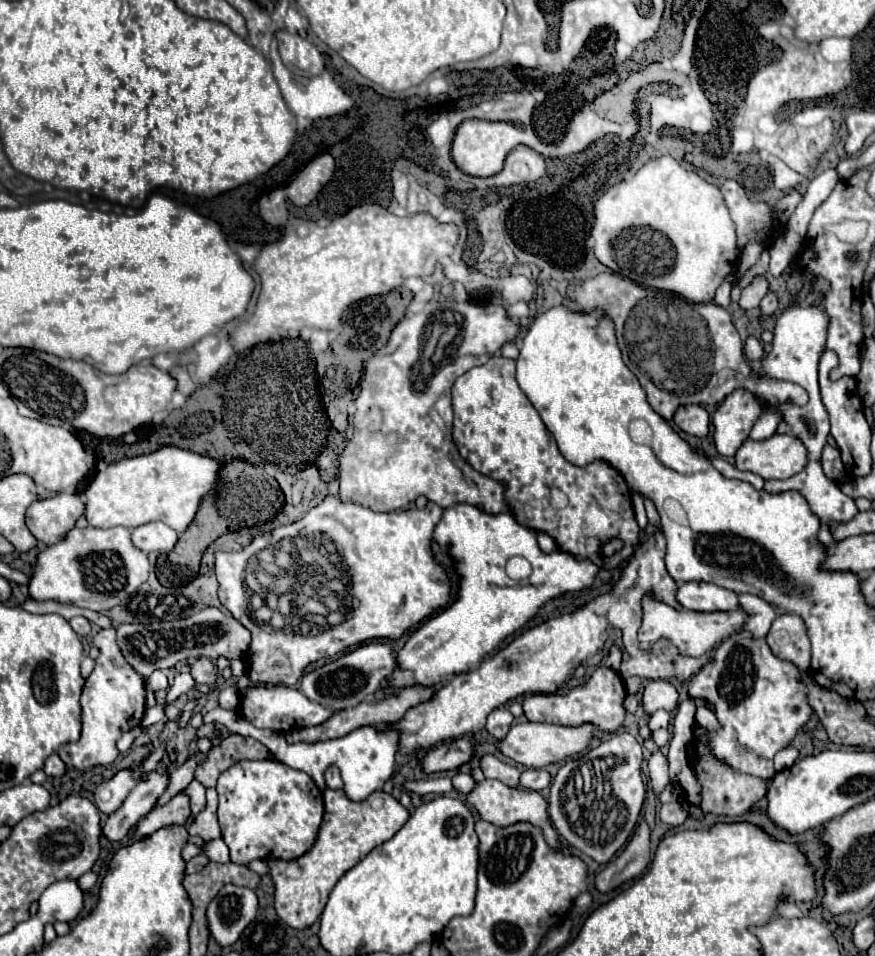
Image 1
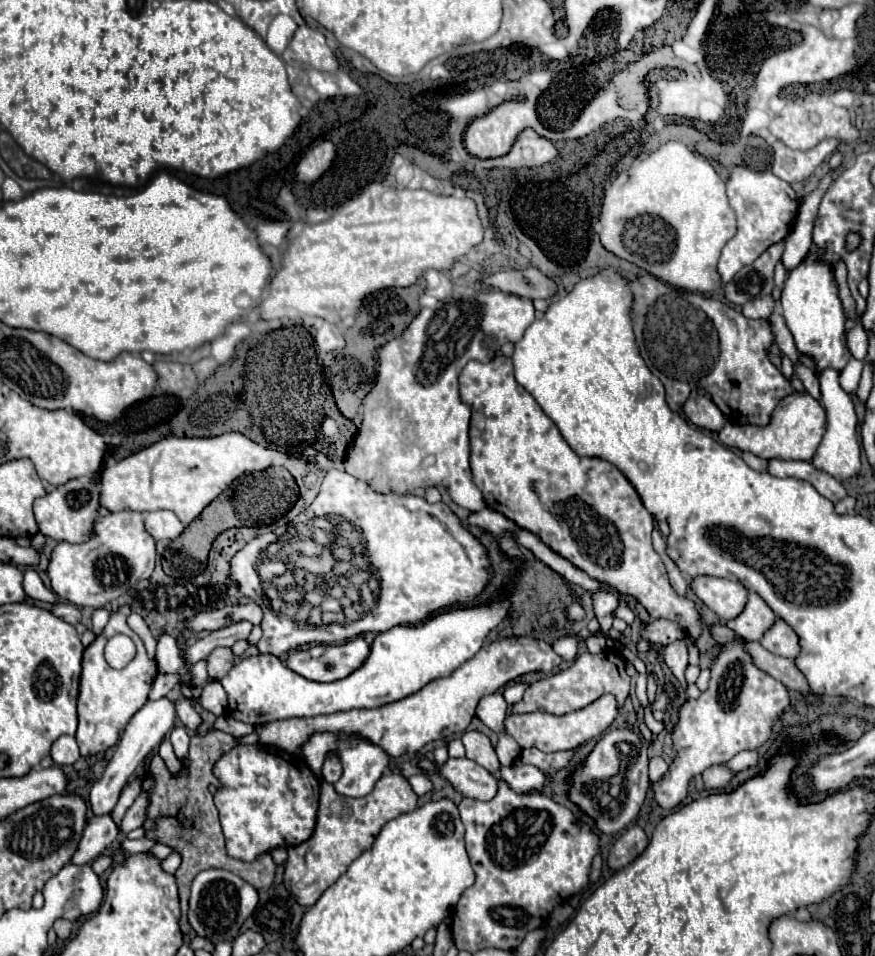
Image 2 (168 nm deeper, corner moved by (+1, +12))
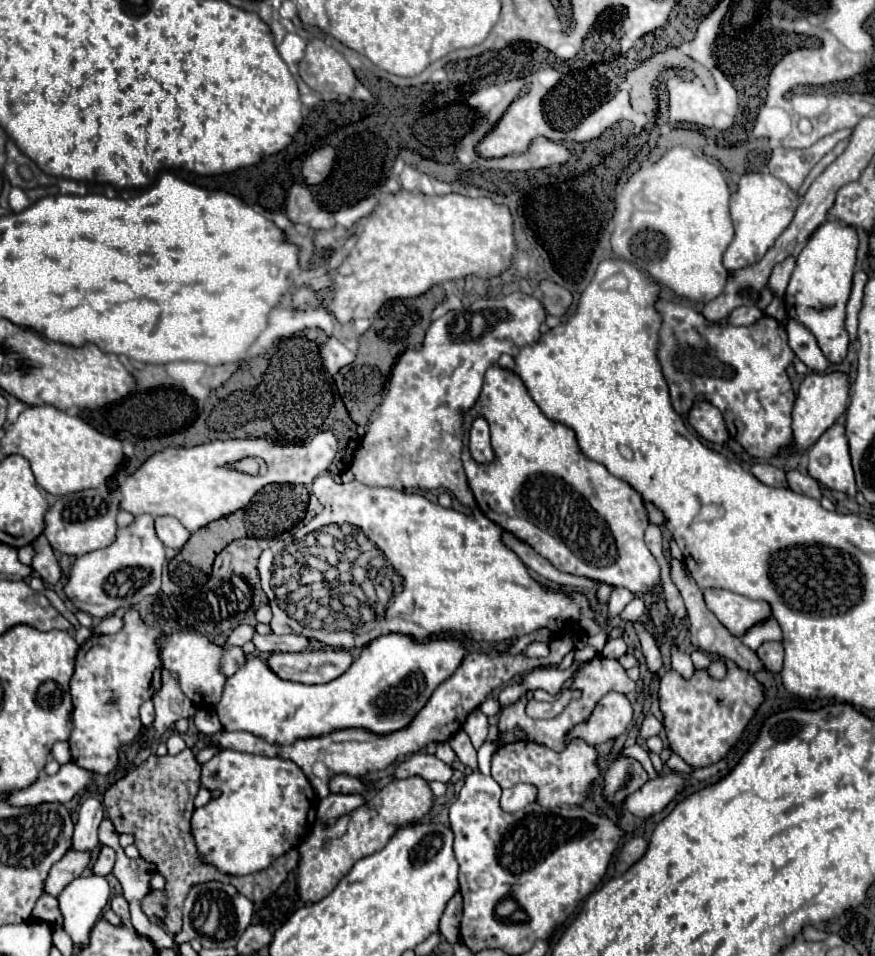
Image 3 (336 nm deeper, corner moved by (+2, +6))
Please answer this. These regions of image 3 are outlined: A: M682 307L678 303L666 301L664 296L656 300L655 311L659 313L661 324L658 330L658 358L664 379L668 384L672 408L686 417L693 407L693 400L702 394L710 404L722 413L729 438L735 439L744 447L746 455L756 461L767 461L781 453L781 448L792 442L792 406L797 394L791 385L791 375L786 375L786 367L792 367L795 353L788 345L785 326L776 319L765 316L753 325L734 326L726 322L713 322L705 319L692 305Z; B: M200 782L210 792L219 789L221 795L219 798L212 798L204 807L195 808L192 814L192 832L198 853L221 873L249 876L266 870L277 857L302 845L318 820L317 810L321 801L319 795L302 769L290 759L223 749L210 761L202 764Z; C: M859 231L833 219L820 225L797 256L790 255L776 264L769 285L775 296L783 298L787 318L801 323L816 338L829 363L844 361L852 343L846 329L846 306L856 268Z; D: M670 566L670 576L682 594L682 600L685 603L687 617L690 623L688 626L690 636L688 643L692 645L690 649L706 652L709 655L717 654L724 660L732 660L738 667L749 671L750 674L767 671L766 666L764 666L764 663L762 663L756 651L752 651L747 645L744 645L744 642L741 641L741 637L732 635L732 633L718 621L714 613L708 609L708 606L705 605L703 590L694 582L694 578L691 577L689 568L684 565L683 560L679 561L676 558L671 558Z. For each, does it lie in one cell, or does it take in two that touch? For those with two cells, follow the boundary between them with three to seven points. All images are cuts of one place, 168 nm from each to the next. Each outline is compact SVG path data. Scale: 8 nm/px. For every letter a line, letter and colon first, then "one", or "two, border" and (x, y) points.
A: one
B: one
C: two, border (797, 256), (782, 295), (783, 297)
D: one

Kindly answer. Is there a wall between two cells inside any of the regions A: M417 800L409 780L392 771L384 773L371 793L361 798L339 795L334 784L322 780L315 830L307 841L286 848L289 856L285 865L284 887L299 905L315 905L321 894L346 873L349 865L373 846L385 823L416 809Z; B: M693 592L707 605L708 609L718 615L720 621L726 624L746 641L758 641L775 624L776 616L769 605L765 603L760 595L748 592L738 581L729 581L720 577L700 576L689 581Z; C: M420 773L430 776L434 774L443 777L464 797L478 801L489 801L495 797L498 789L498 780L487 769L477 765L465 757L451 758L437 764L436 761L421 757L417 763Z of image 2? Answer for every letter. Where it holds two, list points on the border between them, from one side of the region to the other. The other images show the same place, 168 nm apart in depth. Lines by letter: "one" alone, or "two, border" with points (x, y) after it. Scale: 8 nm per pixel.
A: one
B: two, border (748, 592), (741, 612), (726, 622)
C: one

